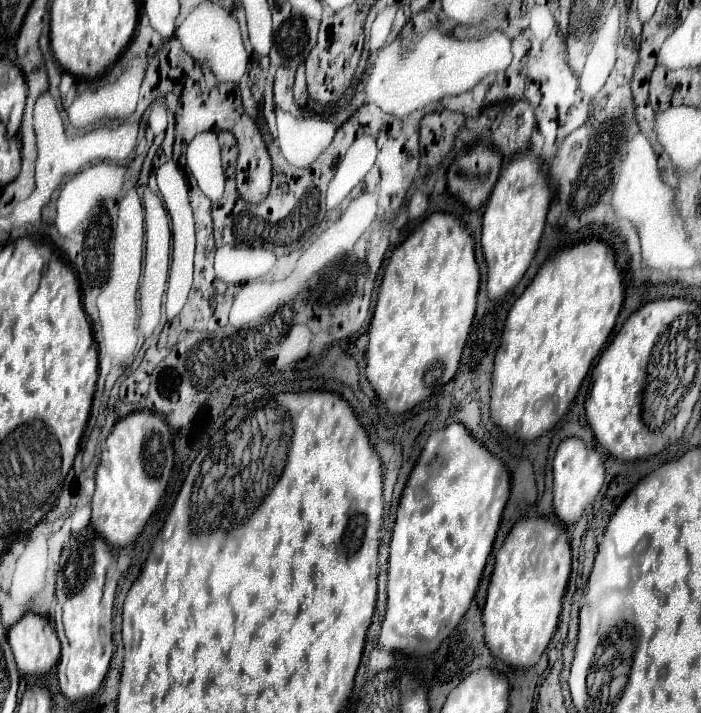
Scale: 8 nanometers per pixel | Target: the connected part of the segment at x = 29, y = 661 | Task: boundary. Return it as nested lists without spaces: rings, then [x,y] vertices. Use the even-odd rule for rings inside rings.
[[[24,614],[8,632],[18,670],[22,674],[48,674],[60,658],[60,640],[48,618]]]

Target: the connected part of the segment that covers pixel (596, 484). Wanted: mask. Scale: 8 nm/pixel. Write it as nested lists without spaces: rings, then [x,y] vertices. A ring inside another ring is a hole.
[[[566,438],[554,456],[554,512],[560,522],[576,524],[584,510],[594,502],[604,484],[604,464],[596,448],[586,446],[580,438]]]

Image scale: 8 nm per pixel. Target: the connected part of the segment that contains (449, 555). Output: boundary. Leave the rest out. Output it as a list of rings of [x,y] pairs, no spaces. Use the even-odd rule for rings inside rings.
[[[452,422],[444,428],[444,436],[440,436],[440,460],[444,460],[444,464],[436,464],[436,468],[424,468],[424,464],[414,466],[398,506],[388,560],[388,608],[378,638],[380,648],[390,652],[428,656],[452,634],[474,600],[482,570],[496,540],[502,510],[510,496],[508,470],[470,436],[464,424]]]

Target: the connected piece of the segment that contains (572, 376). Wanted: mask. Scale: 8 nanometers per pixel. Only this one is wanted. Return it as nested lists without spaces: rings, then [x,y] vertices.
[[[582,242],[548,258],[532,284],[522,292],[522,296],[512,304],[508,312],[500,348],[494,358],[490,400],[492,422],[506,434],[512,434],[524,442],[532,442],[552,430],[562,414],[568,412],[594,358],[600,354],[604,342],[614,330],[622,300],[622,276],[616,268],[614,252],[604,242]]]

